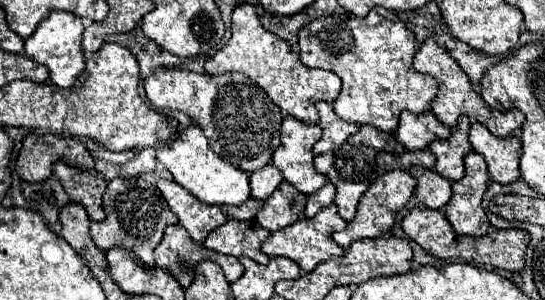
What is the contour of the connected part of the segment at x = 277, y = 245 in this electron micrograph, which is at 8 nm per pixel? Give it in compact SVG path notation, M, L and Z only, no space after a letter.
M330 205L330 207L324 207L322 211L318 211L318 215L312 217L312 219L296 221L296 223L284 227L282 231L272 233L272 235L262 243L262 251L264 251L268 257L276 257L276 255L288 257L288 259L296 261L302 271L308 273L308 271L314 271L320 263L344 255L344 249L342 249L340 245L336 245L336 241L332 239L332 233L346 229L346 225L348 225L348 223L338 215L336 205Z

